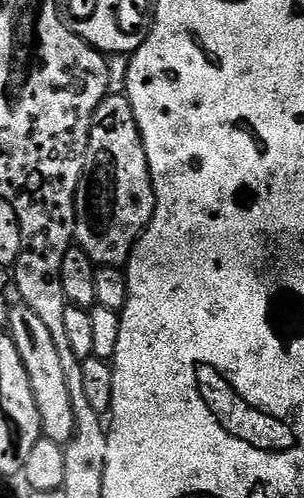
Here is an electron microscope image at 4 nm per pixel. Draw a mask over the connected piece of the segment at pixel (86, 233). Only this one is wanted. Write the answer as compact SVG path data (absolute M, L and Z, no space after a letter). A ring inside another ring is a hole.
M111 92L96 108L86 167L76 192L76 228L74 241L91 258L95 267L125 267L134 245L154 218L156 196L154 182L148 182L148 156L125 93Z

